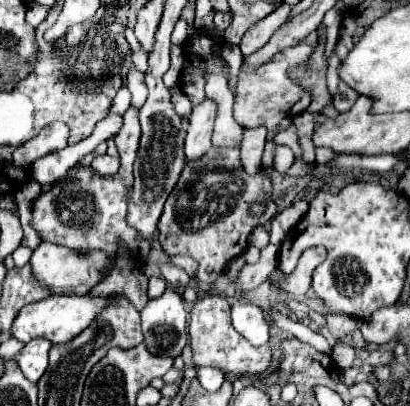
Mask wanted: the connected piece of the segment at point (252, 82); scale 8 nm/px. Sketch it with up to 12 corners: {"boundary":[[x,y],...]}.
{"boundary":[[311,32],[295,48],[239,76],[235,120],[267,126],[297,116],[311,94],[287,76],[307,66],[319,44]]}

